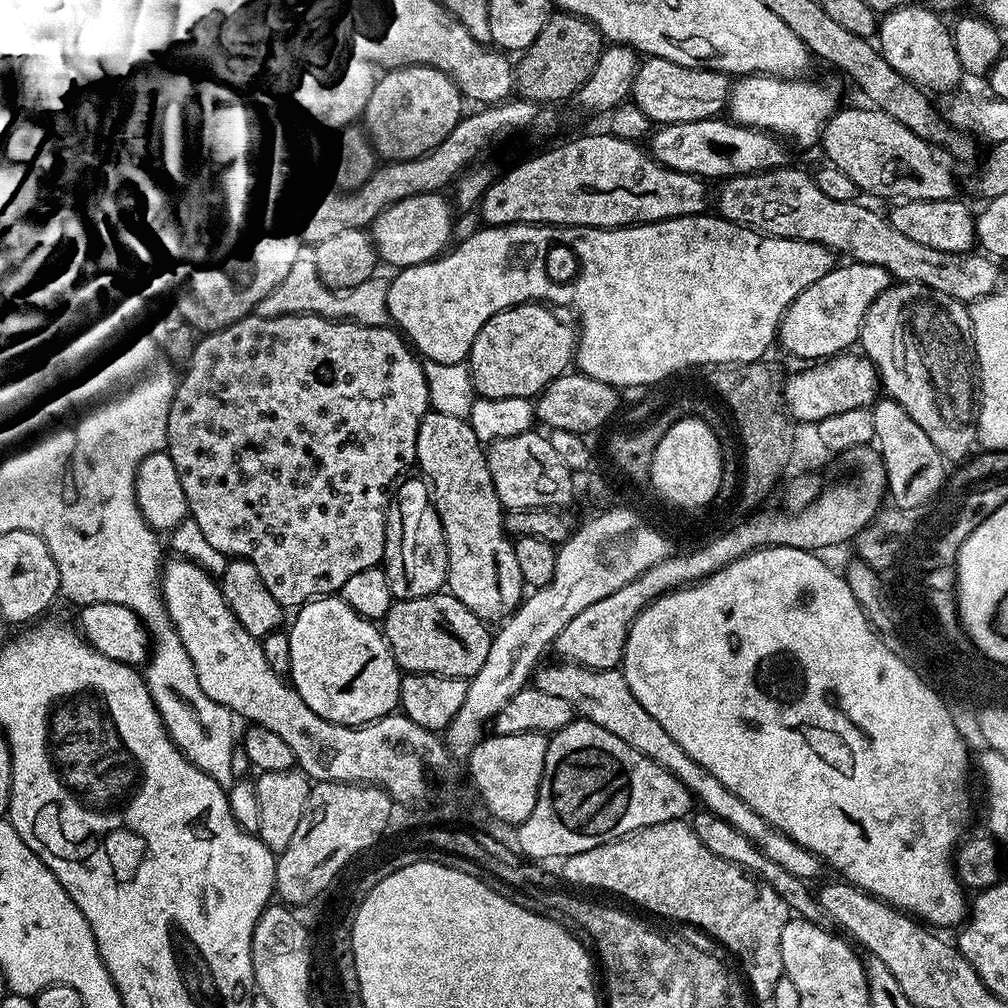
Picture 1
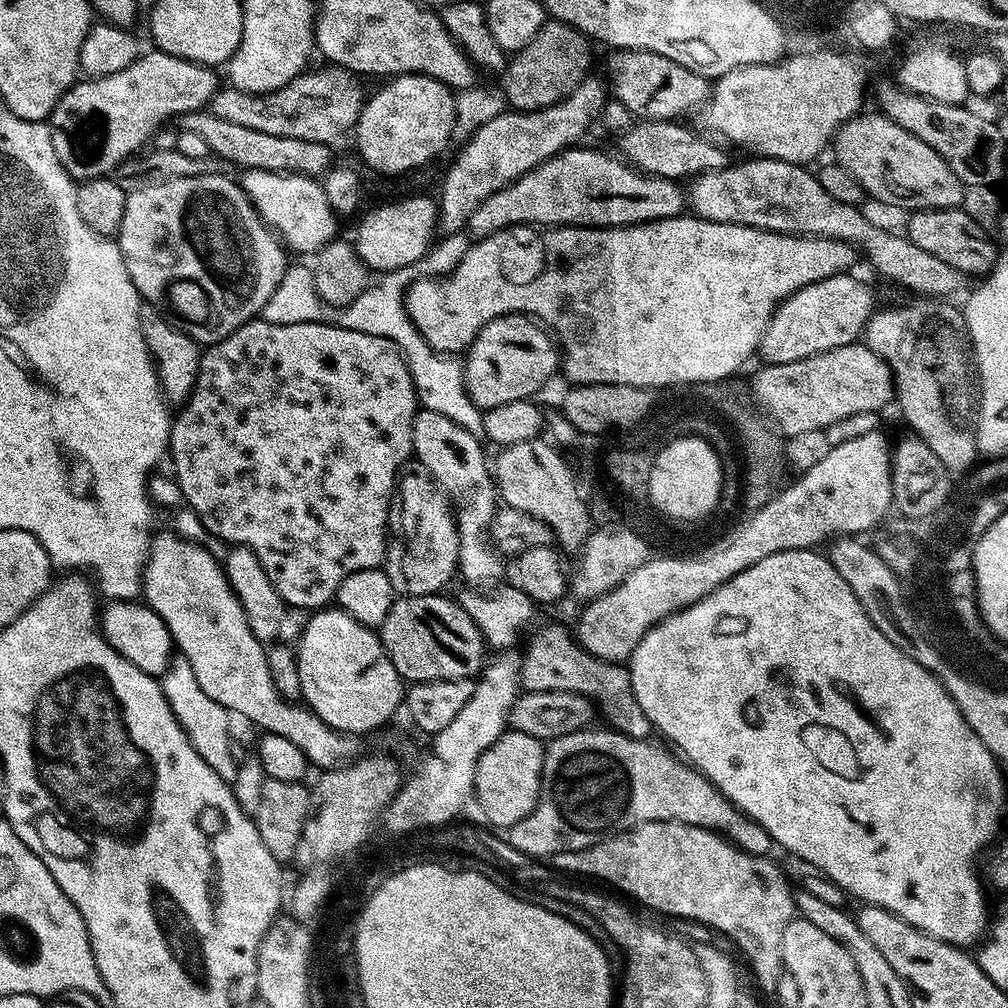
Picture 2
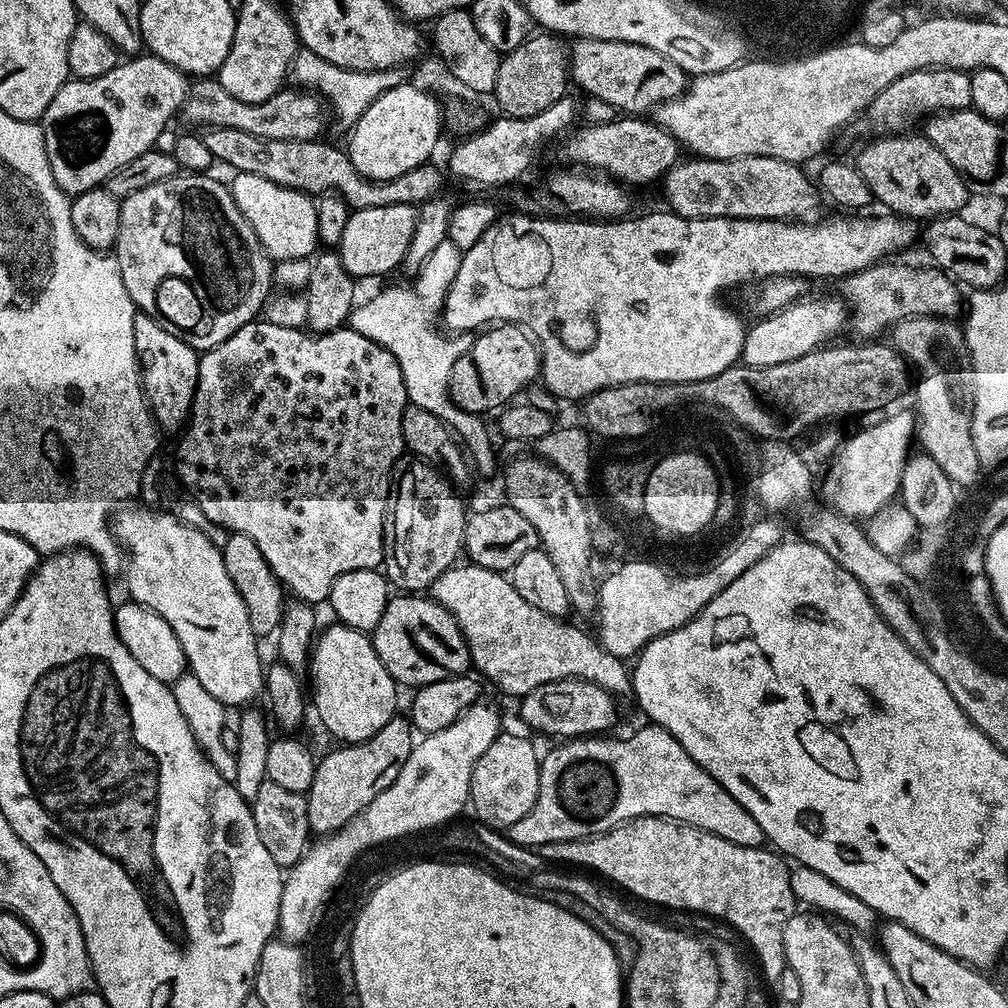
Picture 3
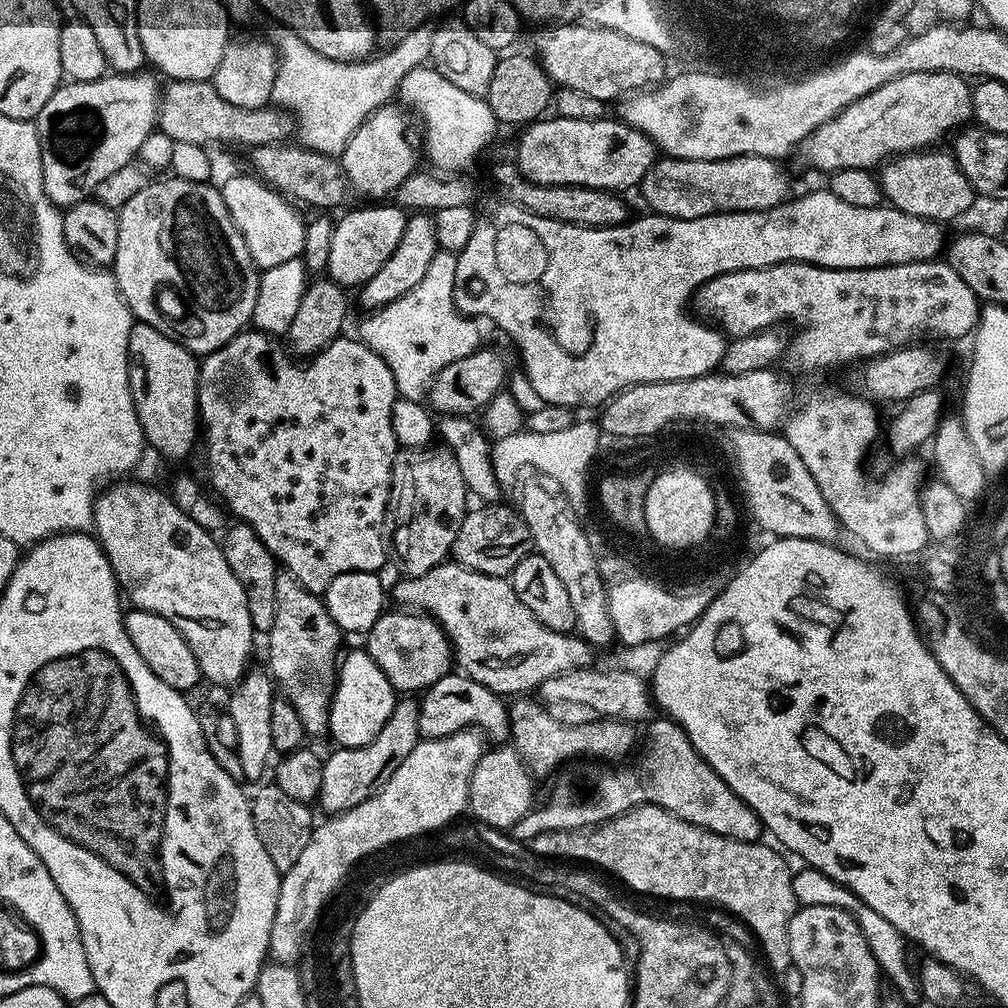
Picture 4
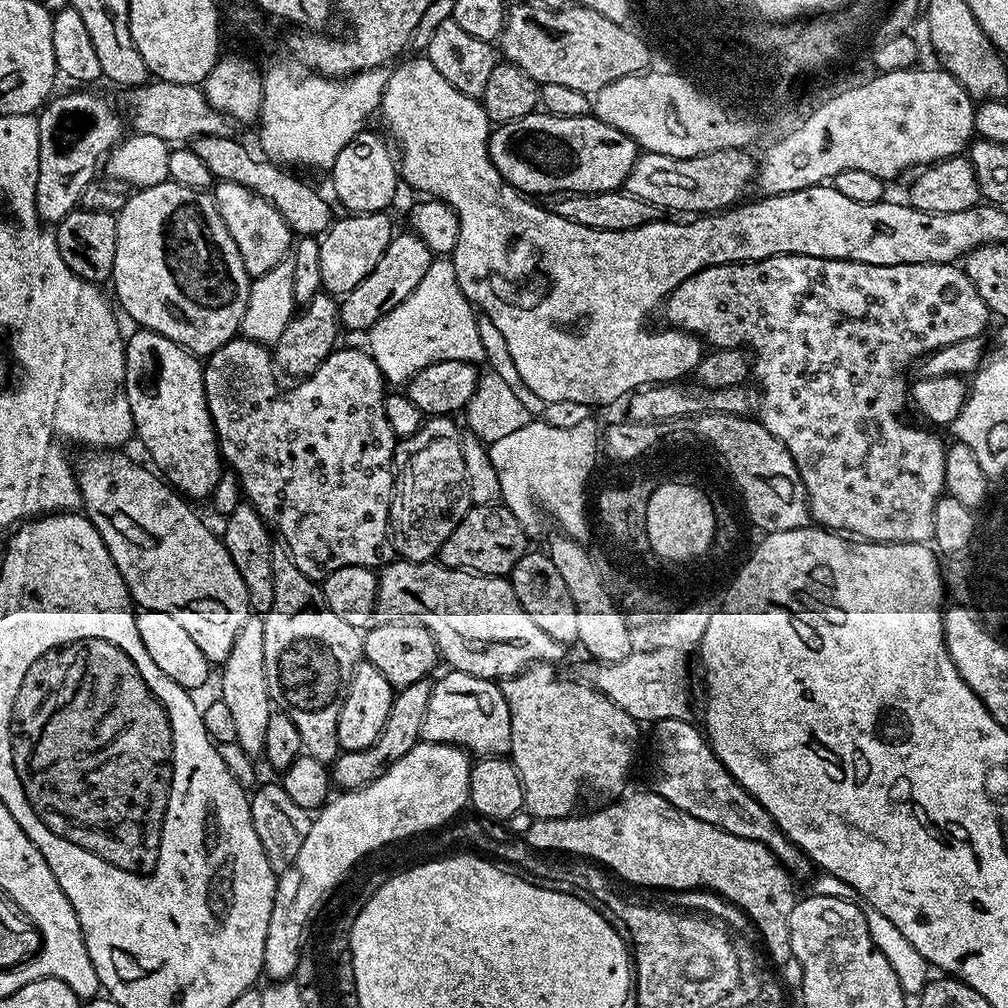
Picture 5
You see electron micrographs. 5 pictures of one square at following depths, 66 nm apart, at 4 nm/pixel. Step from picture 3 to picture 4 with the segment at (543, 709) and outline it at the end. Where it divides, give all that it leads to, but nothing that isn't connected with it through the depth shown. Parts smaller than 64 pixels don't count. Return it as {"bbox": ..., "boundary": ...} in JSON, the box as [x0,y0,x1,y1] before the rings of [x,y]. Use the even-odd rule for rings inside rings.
{"bbox":[538,666,654,725],"boundary":[[[597,666],[579,668],[564,672],[561,676],[546,678],[538,689],[538,700],[544,709],[553,715],[560,723],[577,725],[585,724],[588,721],[594,721],[597,718],[601,720],[619,720],[625,722],[635,722],[634,720],[644,720],[648,722],[654,716],[654,701],[650,695],[650,684],[647,679],[635,676],[632,672],[603,672]]]}

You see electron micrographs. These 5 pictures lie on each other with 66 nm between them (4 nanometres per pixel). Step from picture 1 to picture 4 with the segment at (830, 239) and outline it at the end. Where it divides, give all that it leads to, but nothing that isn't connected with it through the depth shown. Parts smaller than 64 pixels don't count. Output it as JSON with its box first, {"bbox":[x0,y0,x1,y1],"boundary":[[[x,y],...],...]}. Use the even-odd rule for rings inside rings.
{"bbox":[638,156,789,220],"boundary":[[[735,156],[725,160],[674,160],[657,159],[655,166],[638,185],[638,192],[644,195],[653,213],[673,216],[676,220],[693,220],[723,212],[761,212],[776,208],[789,199],[788,180],[781,165],[768,156]]]}

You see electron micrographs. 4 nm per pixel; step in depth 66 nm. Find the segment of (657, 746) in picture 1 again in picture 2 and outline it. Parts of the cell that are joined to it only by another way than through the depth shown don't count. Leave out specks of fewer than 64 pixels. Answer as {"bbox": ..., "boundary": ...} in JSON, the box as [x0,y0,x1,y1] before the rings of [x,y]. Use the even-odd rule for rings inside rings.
{"bbox":[520,624,654,740],"boundary":[[[548,624],[528,644],[520,660],[520,682],[527,691],[566,690],[582,694],[598,706],[598,712],[605,716],[613,729],[630,738],[647,740],[654,729],[650,718],[638,706],[632,679],[623,663],[599,660],[577,642],[575,635],[560,624]]]}

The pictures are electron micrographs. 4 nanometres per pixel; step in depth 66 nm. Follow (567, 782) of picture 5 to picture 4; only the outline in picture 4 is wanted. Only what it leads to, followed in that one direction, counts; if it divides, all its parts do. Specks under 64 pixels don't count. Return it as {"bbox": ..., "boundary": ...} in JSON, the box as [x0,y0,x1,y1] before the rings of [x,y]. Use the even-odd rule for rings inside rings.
{"bbox":[509,698,634,777],"boundary":[[[518,698],[509,705],[509,733],[513,747],[535,777],[550,776],[559,766],[573,761],[576,754],[588,754],[590,756],[587,757],[608,762],[617,761],[615,759],[628,753],[634,744],[633,727],[625,721],[598,718],[585,724],[564,724],[550,715],[542,704],[528,699]]]}

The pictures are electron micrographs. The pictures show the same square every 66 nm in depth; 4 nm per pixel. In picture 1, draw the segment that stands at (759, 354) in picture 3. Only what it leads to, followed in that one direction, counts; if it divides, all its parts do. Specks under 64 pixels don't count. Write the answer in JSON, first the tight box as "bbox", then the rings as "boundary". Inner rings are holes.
{"bbox":[778,262,894,362],"boundary":[[[844,262],[844,265],[833,266],[818,282],[806,286],[790,307],[784,310],[778,329],[779,347],[784,347],[792,356],[804,360],[800,362],[819,362],[830,356],[847,353],[851,344],[855,345],[860,338],[862,322],[866,310],[894,281],[882,266],[870,266],[855,262]]]}

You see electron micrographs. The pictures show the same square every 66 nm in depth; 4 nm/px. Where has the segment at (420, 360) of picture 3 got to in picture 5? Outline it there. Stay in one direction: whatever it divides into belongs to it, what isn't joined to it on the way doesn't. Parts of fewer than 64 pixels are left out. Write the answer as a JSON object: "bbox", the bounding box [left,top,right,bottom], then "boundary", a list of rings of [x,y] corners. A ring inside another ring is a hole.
{"bbox":[366,258,485,373],"boundary":[[[444,258],[441,262],[433,263],[430,270],[426,270],[426,275],[418,286],[390,314],[386,314],[366,333],[368,345],[366,351],[371,356],[372,361],[378,366],[380,373],[386,368],[402,368],[404,366],[404,338],[432,338],[440,344],[446,344],[446,350],[440,350],[439,360],[465,360],[467,362],[483,361],[485,359],[482,346],[482,339],[479,337],[478,319],[467,320],[469,309],[467,307],[456,309],[454,305],[461,303],[462,297],[458,289],[458,278],[452,265],[451,259]]]}

